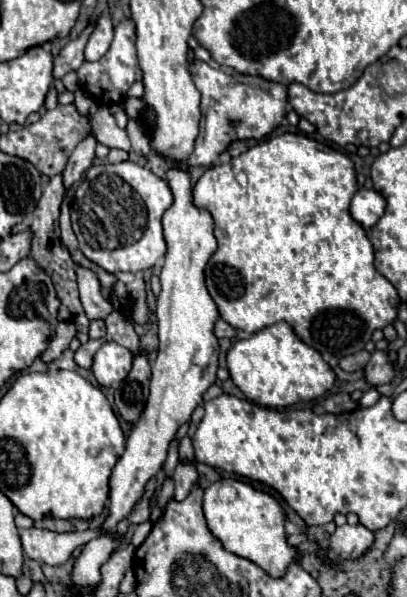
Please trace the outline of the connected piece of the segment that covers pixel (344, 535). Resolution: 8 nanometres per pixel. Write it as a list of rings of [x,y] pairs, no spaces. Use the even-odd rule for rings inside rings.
[[[362,524],[338,526],[330,536],[330,548],[336,556],[356,560],[374,544],[374,532]]]

